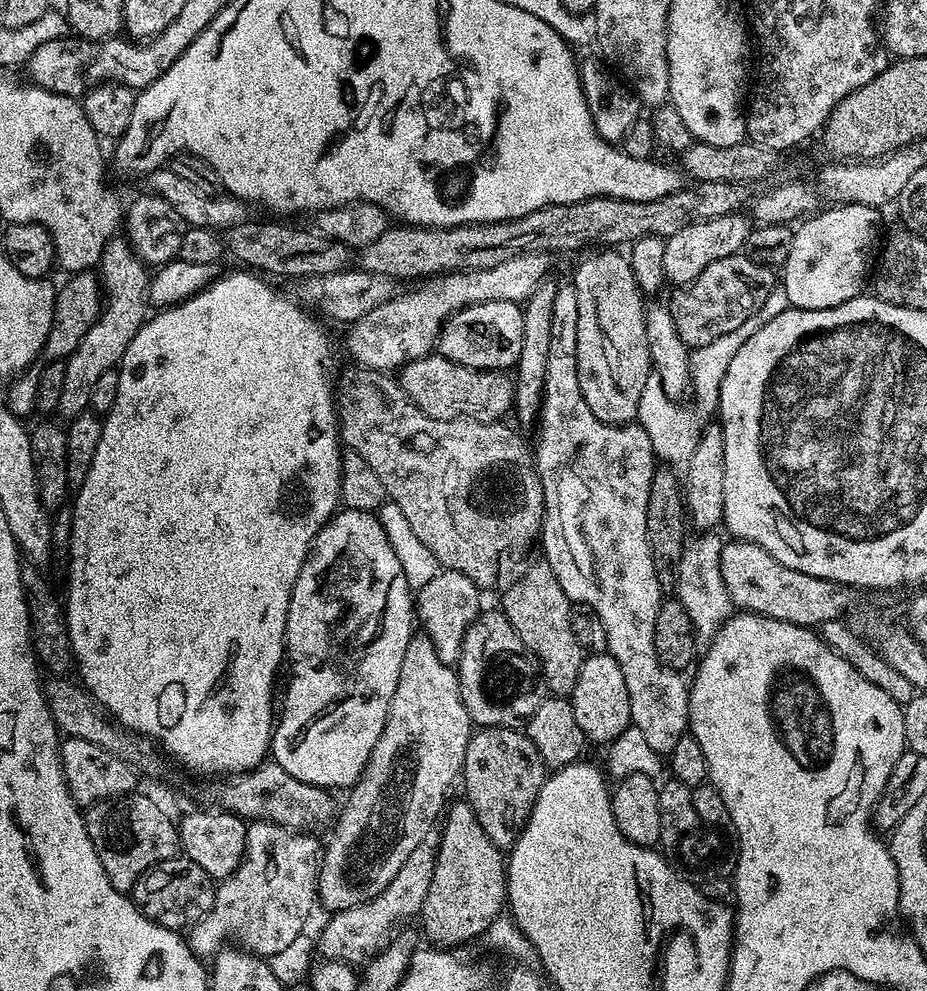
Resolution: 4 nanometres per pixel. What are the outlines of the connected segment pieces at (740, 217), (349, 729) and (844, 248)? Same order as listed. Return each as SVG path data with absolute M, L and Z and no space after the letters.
M739 211L722 214L718 218L699 220L690 226L685 226L683 230L678 230L678 234L667 237L663 259L667 283L672 286L693 284L712 262L743 253L753 227L753 221L743 211Z
M349 507L337 511L335 516L324 523L322 530L316 536L316 541L312 544L312 549L308 551L306 562L294 582L294 590L290 594L290 606L286 614L284 642L286 655L294 661L296 667L296 680L292 680L292 693L283 699L284 710L272 729L270 749L271 759L278 766L282 766L286 774L325 790L337 790L336 788L348 790L360 781L360 775L364 773L374 746L378 746L378 738L382 738L382 730L390 714L390 702L398 686L398 674L402 674L402 657L405 656L406 646L414 634L412 620L414 624L414 596L406 582L406 574L402 574L402 562L398 562L398 554L394 554L394 546L386 536L379 515L376 512L363 512Z
M836 204L809 215L799 225L794 246L788 249L788 277L782 281L791 307L830 310L830 306L842 306L865 291L864 283L869 283L882 240L880 215L881 209L865 204Z

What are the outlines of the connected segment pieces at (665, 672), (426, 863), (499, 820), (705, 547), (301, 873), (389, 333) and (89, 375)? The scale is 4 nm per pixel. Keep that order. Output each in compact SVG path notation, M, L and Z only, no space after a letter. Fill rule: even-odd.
M562 286L557 289L554 298L554 327L550 330L550 358L546 361L544 406L538 421L540 437L536 444L534 440L534 460L538 465L536 473L542 482L542 492L544 496L554 498L550 502L544 502L544 526L540 529L539 543L542 545L543 559L550 570L554 570L554 578L558 578L558 586L562 586L569 600L573 604L592 607L598 613L598 618L602 618L608 639L607 655L613 656L618 666L622 666L622 678L626 678L626 690L630 694L631 727L642 730L649 753L656 755L657 752L660 758L667 758L677 745L678 738L688 732L690 684L687 679L680 677L683 675L677 669L666 666L660 658L654 658L656 644L650 644L654 642L654 622L662 603L662 589L654 570L654 558L650 554L650 538L646 534L646 506L650 502L650 482L658 461L644 428L607 424L590 414L590 406L586 406L586 398L582 398L582 390L578 386L577 350L578 294L575 288ZM562 528L566 540L572 544L572 550L568 550L568 546L562 546ZM576 530L582 530L580 538L576 538ZM584 538L586 546L590 546L598 556L596 562L600 566L600 574L580 574L580 562L590 562L588 558L580 560L580 556L576 556L576 552L582 550L580 544L584 544ZM554 540L558 540L562 558L550 558Z
M433 830L418 842L418 847L406 858L402 870L394 874L390 886L378 894L370 902L362 906L354 906L350 910L331 913L327 918L328 925L318 936L318 952L325 960L341 960L344 964L363 965L372 959L389 940L393 939L399 924L408 919L419 917L422 906L426 902L426 890L430 890L430 882L434 878L436 855L440 846L440 833Z
M480 728L473 731L470 742L466 746L462 784L464 780L464 792L468 795L465 796L466 803L474 810L482 830L486 830L486 838L490 838L490 842L494 842L496 848L510 850L518 842L545 779L544 759L538 754L538 746L530 742L527 731L520 728Z
M700 534L696 537L697 540L689 539L684 545L674 596L682 602L686 614L690 614L697 645L707 646L716 637L720 627L734 614L734 605L727 592L726 582L722 578L720 565L722 540L719 540L716 534Z
M269 820L251 821L243 862L234 874L216 884L214 906L187 933L192 951L201 958L215 957L231 941L228 939L236 936L235 943L239 947L261 958L269 958L304 934L308 915L318 904L316 881L322 844L314 837Z
M526 251L499 266L474 268L461 272L445 272L425 279L409 292L393 295L368 314L358 318L347 329L348 352L362 368L373 368L385 374L395 373L410 360L420 360L437 347L440 330L455 312L471 304L505 300L523 305L524 301L549 279L553 257L546 252Z
M127 239L109 240L104 253L100 255L98 277L106 297L100 316L90 326L64 365L66 379L62 385L58 412L65 418L89 411L98 378L102 378L106 370L119 365L122 354L126 354L126 346L134 342L134 334L138 334L138 330L150 316L150 268L136 256Z

